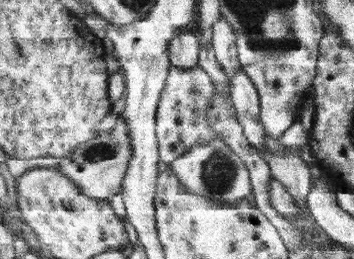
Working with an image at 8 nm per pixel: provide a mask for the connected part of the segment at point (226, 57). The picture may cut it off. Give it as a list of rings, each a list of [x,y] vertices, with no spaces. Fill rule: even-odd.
[[[220,17],[213,26],[213,49],[216,53],[216,62],[220,65],[226,80],[231,80],[239,69],[237,48],[232,27],[224,18]]]

